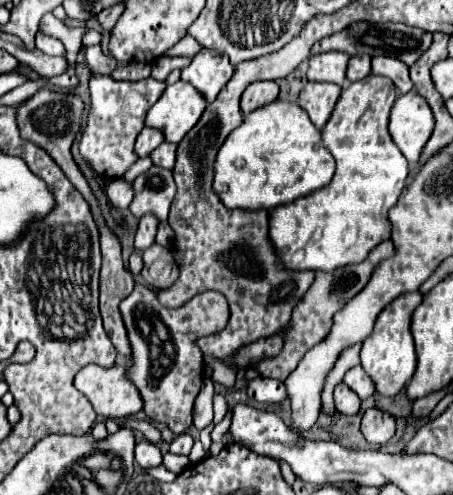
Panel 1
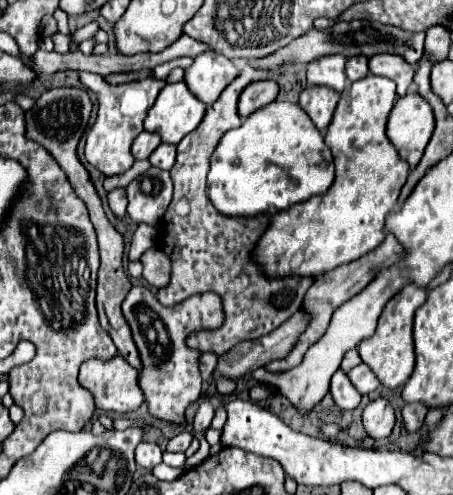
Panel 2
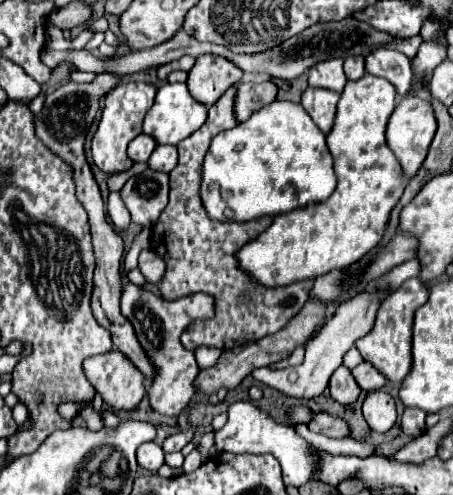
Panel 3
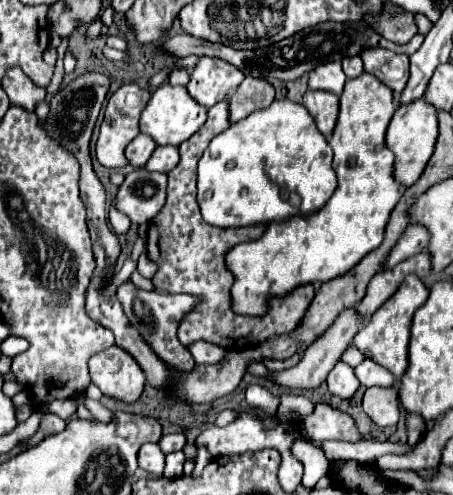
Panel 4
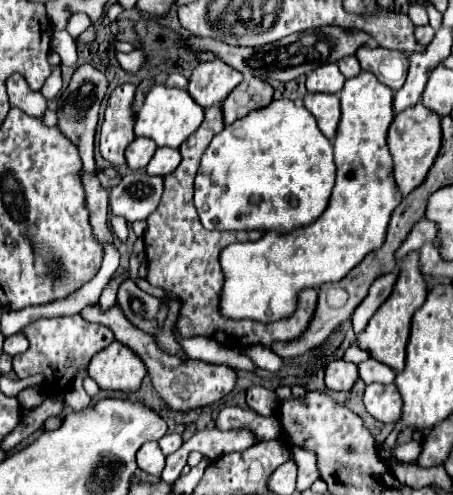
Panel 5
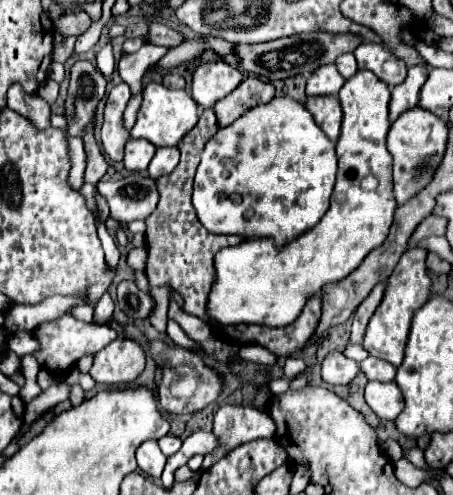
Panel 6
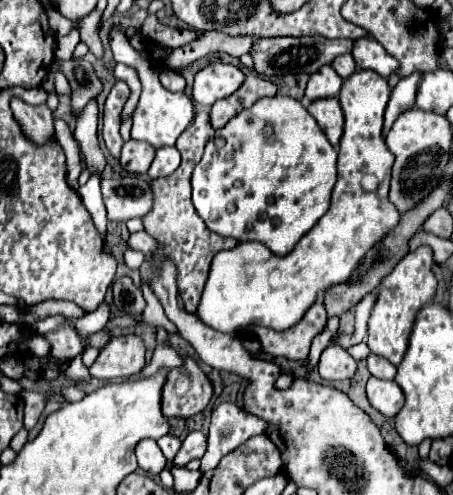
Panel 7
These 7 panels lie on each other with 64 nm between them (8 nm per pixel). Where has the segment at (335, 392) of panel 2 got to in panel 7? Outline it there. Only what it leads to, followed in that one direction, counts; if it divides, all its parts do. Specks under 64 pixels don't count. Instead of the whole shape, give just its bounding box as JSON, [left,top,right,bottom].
[318,346,356,382]

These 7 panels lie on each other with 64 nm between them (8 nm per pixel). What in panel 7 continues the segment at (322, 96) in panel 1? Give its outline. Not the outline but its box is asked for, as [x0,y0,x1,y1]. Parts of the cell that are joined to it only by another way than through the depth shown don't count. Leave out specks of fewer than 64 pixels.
[306,98,344,146]

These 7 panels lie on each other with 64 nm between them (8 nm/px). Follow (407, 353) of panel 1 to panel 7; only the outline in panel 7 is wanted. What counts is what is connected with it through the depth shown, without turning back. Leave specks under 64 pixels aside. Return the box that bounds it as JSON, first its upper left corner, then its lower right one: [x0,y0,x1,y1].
[366,246,436,366]

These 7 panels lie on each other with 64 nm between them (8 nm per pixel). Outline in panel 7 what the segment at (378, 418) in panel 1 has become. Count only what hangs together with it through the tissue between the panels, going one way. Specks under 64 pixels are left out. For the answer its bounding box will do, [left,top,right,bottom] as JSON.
[366,378,404,418]

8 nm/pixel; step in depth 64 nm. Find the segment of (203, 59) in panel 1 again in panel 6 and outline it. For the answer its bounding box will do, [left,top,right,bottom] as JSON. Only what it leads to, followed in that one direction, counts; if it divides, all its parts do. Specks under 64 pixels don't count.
[192,62,242,108]

